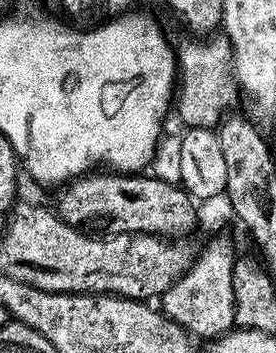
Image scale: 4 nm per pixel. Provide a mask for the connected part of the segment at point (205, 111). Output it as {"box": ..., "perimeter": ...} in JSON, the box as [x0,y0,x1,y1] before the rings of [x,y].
{"box":[177,35,237,129],"perimeter":[[[211,35],[206,39],[191,39],[177,49],[177,109],[179,105],[179,117],[184,121],[184,126],[192,129],[215,129],[223,120],[227,109],[235,101],[237,86],[235,77],[231,74],[231,44],[226,36]]]}

